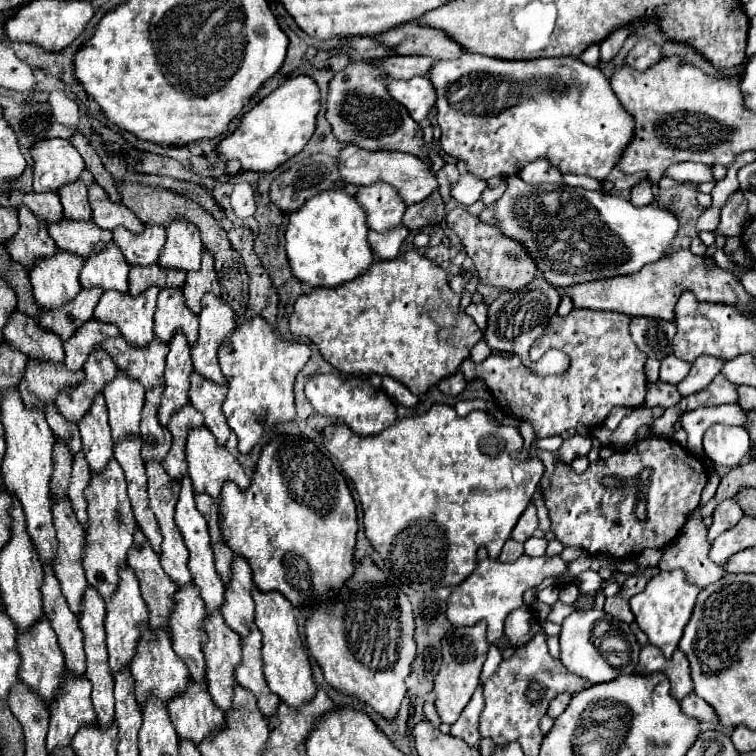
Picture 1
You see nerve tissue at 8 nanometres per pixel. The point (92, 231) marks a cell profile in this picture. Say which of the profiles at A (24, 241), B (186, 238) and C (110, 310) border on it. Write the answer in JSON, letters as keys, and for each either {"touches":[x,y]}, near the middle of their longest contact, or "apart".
{"A":{"touches":[51,236]},"B":"apart","C":"apart"}

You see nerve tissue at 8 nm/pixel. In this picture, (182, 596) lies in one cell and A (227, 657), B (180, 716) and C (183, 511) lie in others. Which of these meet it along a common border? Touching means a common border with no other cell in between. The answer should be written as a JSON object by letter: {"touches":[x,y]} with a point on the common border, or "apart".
{"A":{"touches":[202,645]},"B":{"touches":[197,681]},"C":{"touches":[200,596]}}

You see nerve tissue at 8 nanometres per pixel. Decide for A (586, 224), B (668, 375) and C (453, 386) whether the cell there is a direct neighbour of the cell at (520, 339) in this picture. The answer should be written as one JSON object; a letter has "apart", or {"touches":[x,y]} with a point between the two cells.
{"A":{"touches":[551,283]},"B":"apart","C":"apart"}

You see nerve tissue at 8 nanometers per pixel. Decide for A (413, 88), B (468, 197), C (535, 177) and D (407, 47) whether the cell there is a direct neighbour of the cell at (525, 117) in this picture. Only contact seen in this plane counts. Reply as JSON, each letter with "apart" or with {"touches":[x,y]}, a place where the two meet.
{"A":{"touches":[433,88]},"B":{"touches":[477,175]},"C":{"touches":[546,159]},"D":{"touches":[452,59]}}

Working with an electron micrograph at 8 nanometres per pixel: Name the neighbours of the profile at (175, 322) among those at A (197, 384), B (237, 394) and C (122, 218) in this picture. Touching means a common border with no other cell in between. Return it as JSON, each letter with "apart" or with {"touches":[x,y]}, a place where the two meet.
{"A":"apart","B":"apart","C":"apart"}

